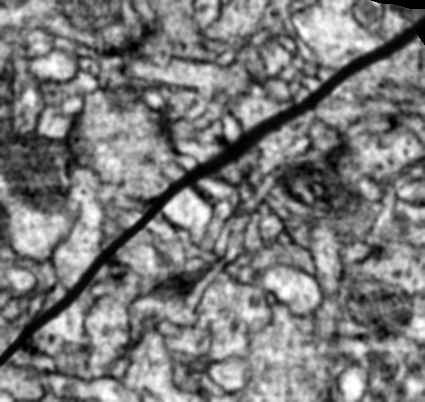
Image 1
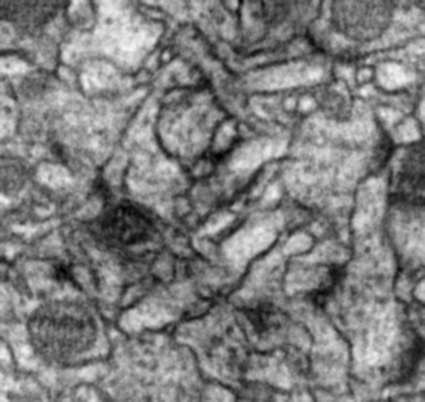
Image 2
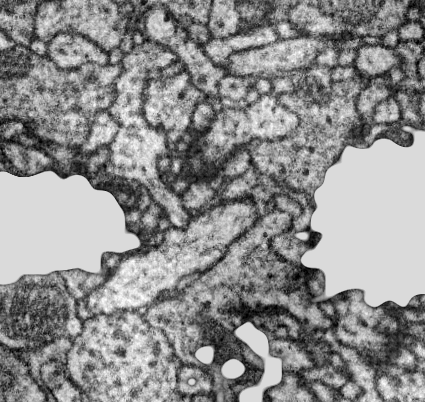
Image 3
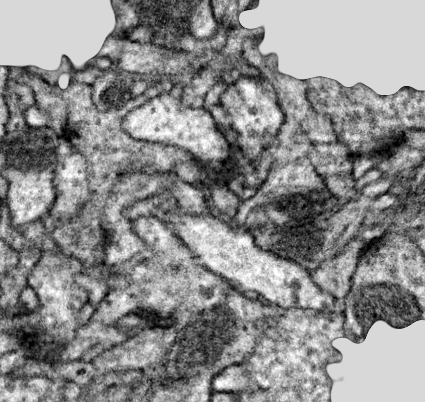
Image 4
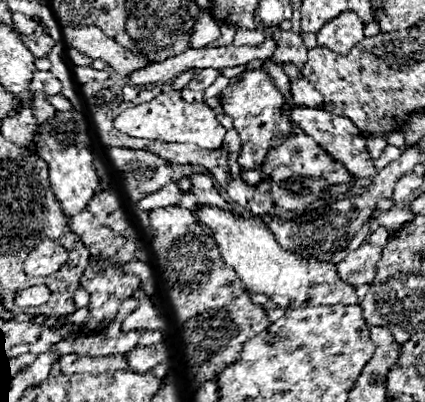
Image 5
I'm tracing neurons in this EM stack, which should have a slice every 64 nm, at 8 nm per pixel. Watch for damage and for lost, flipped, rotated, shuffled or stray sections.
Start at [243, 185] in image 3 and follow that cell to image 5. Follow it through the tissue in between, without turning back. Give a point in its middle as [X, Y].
[203, 188]

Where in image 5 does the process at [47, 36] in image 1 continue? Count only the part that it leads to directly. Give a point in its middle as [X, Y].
[24, 24]

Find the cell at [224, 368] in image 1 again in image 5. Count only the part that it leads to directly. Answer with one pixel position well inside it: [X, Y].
[208, 393]

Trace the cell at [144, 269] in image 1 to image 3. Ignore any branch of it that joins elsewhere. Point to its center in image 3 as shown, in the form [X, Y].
[292, 246]

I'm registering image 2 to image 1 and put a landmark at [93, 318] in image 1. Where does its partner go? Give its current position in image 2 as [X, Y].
[342, 349]

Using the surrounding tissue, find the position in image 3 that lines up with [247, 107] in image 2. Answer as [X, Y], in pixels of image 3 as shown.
[221, 88]

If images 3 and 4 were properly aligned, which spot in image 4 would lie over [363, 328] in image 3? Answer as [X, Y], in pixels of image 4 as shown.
[56, 327]

